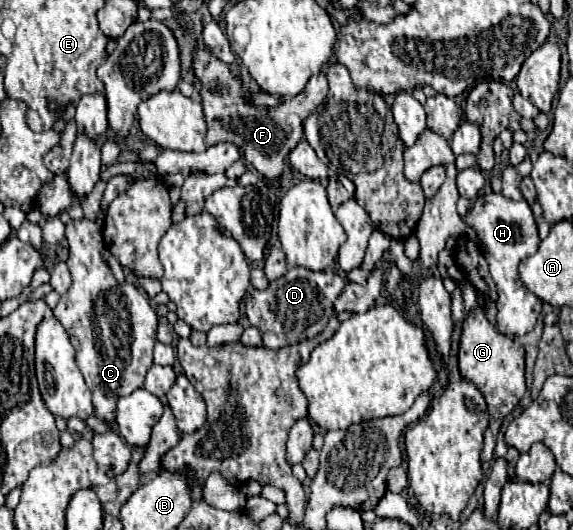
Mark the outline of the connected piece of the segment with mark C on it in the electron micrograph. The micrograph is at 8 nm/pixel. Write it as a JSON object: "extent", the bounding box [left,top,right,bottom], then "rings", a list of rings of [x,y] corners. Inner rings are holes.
{"extent":[53,217,157,421],"rings":[[[83,217],[67,223],[65,237],[69,243],[67,267],[73,283],[69,291],[61,295],[53,313],[69,333],[69,339],[79,345],[77,365],[93,393],[97,417],[111,421],[115,419],[115,401],[143,387],[145,371],[153,365],[153,345],[157,341],[155,309],[135,285],[117,283],[101,257],[101,249],[105,245],[101,229],[91,219]]]}

